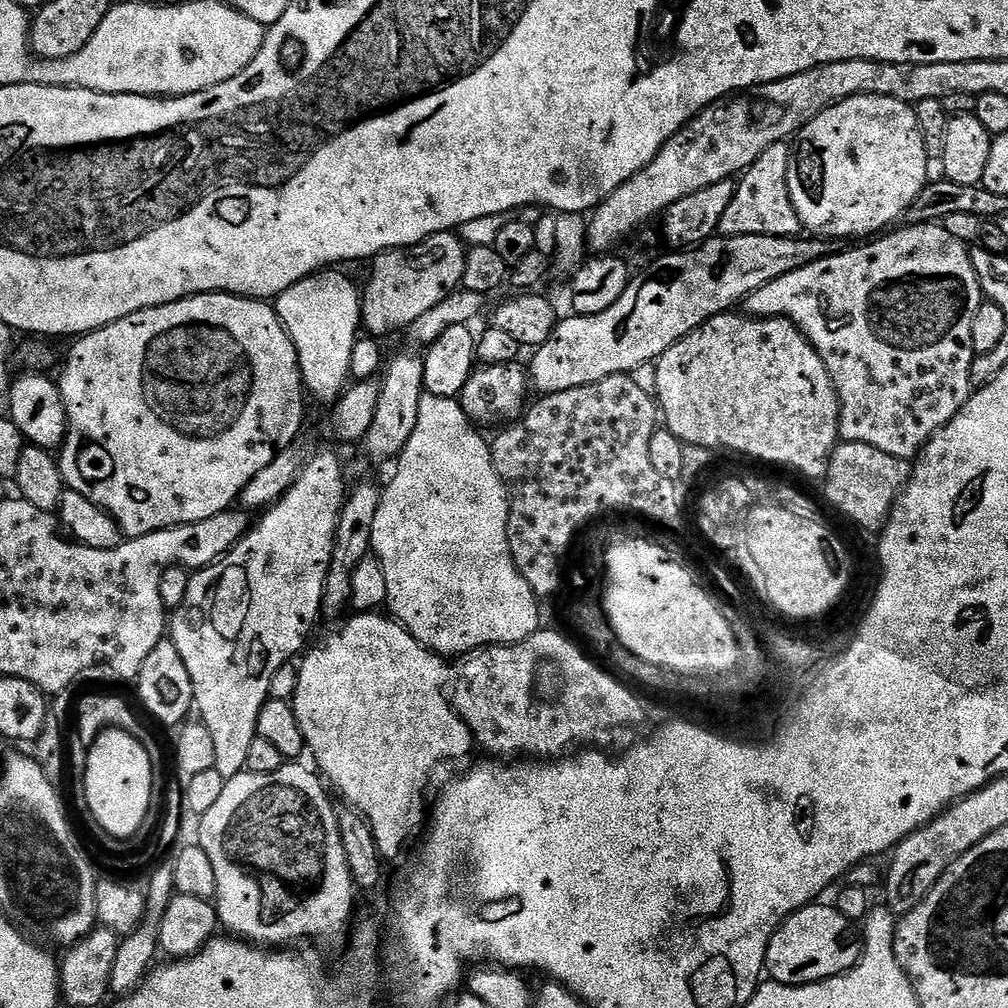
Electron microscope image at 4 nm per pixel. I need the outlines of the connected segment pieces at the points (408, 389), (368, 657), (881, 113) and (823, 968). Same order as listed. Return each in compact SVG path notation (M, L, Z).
M400 352L383 365L379 377L380 397L378 410L374 414L374 422L370 422L370 430L364 435L362 447L368 451L372 460L395 461L400 451L406 446L410 434L414 434L414 426L418 426L418 402L424 397L424 361L412 352Z
M374 611L362 612L353 615L351 618L353 620L345 619L343 623L339 625L341 628L338 629L337 632L330 633L325 640L318 641L316 645L313 643L311 647L303 653L302 659L298 664L300 673L298 674L297 689L294 690L290 703L294 714L298 718L298 726L302 730L302 738L304 739L307 751L310 753L310 756L312 752L313 758L316 759L317 765L315 764L315 767L318 769L319 775L327 781L331 791L335 793L337 797L340 795L341 798L352 807L349 809L355 810L359 815L368 819L368 825L372 827L374 832L374 842L378 842L378 850L380 851L381 857L383 857L385 861L396 860L400 856L400 851L402 851L416 835L419 837L422 829L425 827L426 804L424 808L424 791L428 788L428 779L431 778L432 771L434 771L443 760L460 760L463 756L470 755L472 748L474 749L474 741L472 739L472 731L464 725L464 721L461 720L459 714L456 712L449 693L448 696L444 693L444 687L446 687L447 684L449 687L450 684L450 668L449 665L448 668L444 665L447 664L445 657L437 656L435 652L432 652L426 646L422 646L391 615Z
M885 96L846 98L846 102L838 102L838 106L830 106L814 117L795 137L788 175L790 198L801 225L807 231L809 228L813 237L837 242L852 240L855 236L872 238L891 229L897 223L895 220L907 213L914 198L922 194L930 182L928 167L930 161L922 134L918 134L913 105Z
M813 902L806 908L800 908L789 916L777 932L772 935L768 953L764 959L767 975L779 984L816 984L819 980L834 978L838 974L848 972L860 960L862 940L854 929L853 921L841 914L831 903Z

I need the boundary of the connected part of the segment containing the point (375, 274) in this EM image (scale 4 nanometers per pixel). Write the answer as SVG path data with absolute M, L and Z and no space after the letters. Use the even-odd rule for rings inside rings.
M455 231L439 232L410 248L393 248L391 252L380 253L371 261L372 273L368 276L368 285L363 285L362 288L360 323L363 331L369 337L384 338L391 328L411 329L412 324L422 318L422 314L434 310L438 302L442 302L461 287L462 270L466 270L467 257L466 245Z

